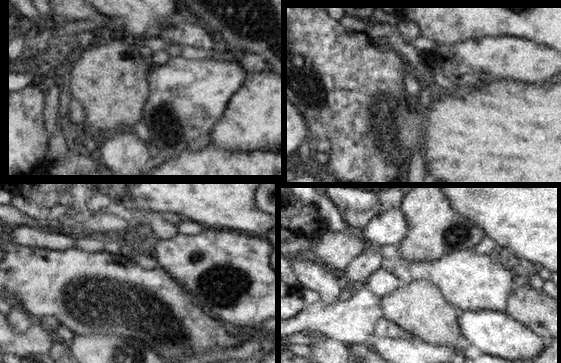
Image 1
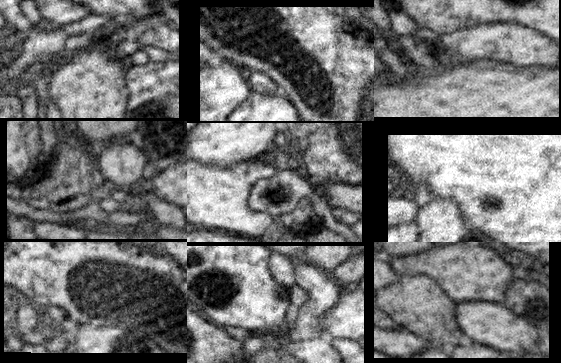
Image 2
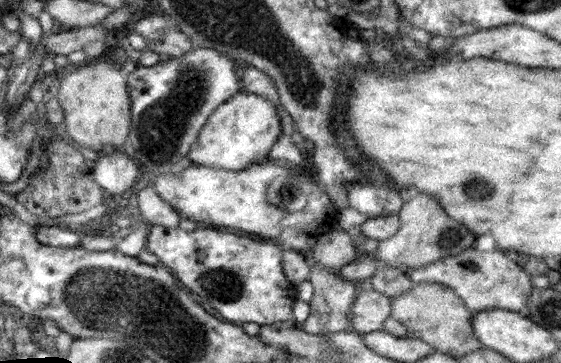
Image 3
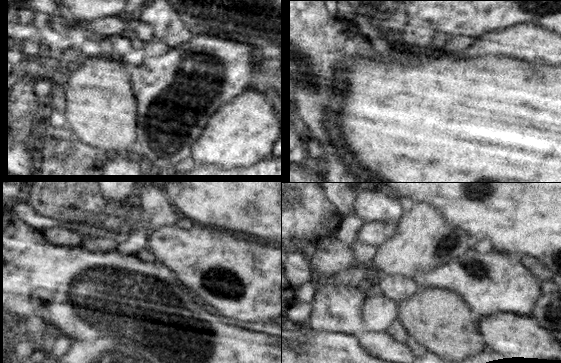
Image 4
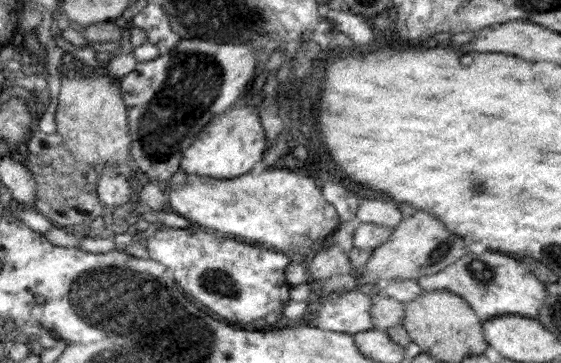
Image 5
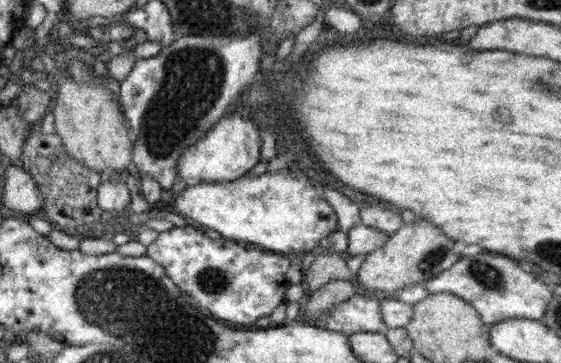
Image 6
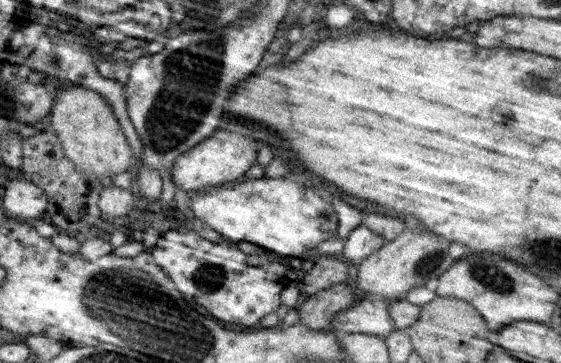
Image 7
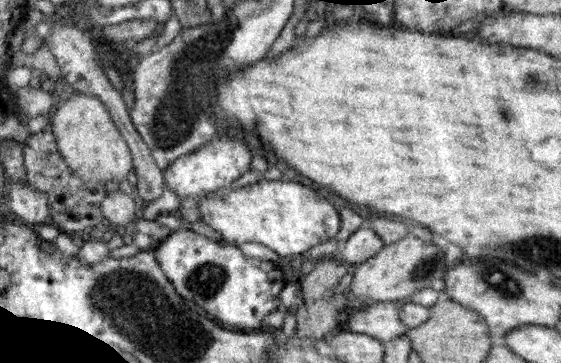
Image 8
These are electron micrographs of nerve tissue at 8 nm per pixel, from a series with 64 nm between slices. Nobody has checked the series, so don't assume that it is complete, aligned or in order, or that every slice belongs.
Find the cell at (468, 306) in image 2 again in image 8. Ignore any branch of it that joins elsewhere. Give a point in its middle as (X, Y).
(548, 348)

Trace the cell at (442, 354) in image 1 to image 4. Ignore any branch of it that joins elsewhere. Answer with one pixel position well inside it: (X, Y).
(381, 345)

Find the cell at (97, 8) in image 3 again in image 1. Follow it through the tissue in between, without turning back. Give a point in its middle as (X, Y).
(66, 3)

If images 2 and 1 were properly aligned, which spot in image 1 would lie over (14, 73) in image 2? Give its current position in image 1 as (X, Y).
(31, 69)

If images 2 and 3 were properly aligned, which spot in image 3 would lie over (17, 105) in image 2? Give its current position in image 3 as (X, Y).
(25, 108)

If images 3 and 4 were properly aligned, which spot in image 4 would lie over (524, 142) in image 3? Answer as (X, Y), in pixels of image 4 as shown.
(533, 143)

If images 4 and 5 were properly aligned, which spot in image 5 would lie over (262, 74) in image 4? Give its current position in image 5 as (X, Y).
(255, 81)

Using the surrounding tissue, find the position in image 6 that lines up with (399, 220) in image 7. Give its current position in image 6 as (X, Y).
(399, 220)

